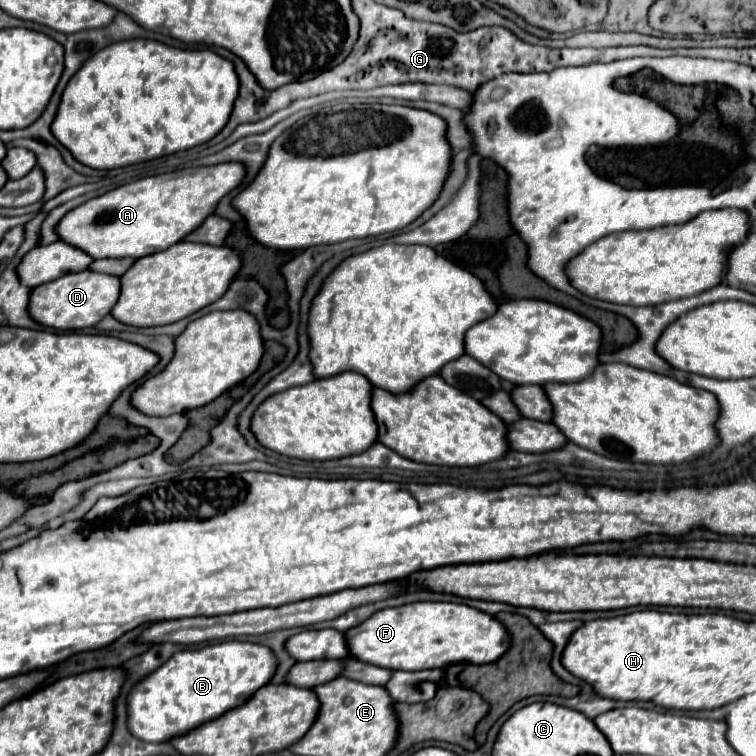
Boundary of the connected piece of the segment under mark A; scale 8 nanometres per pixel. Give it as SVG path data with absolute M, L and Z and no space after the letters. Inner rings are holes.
M220 163L212 167L178 169L164 175L144 177L116 187L100 197L88 199L68 211L56 225L60 241L90 253L92 259L132 257L140 259L182 241L216 207L216 203L236 189L244 179L240 163Z

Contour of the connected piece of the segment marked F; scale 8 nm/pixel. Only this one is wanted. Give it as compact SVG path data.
M434 601L382 609L362 625L346 631L346 639L352 657L392 671L436 669L460 661L484 665L498 661L510 649L510 633L496 617L464 603Z

